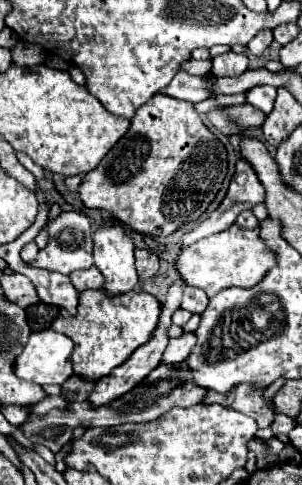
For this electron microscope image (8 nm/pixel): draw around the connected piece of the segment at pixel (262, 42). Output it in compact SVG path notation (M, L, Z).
M264 30L264 32L260 32L260 34L256 34L256 38L248 44L248 50L250 50L250 54L254 54L254 56L262 56L262 52L272 44L272 32L270 30Z

